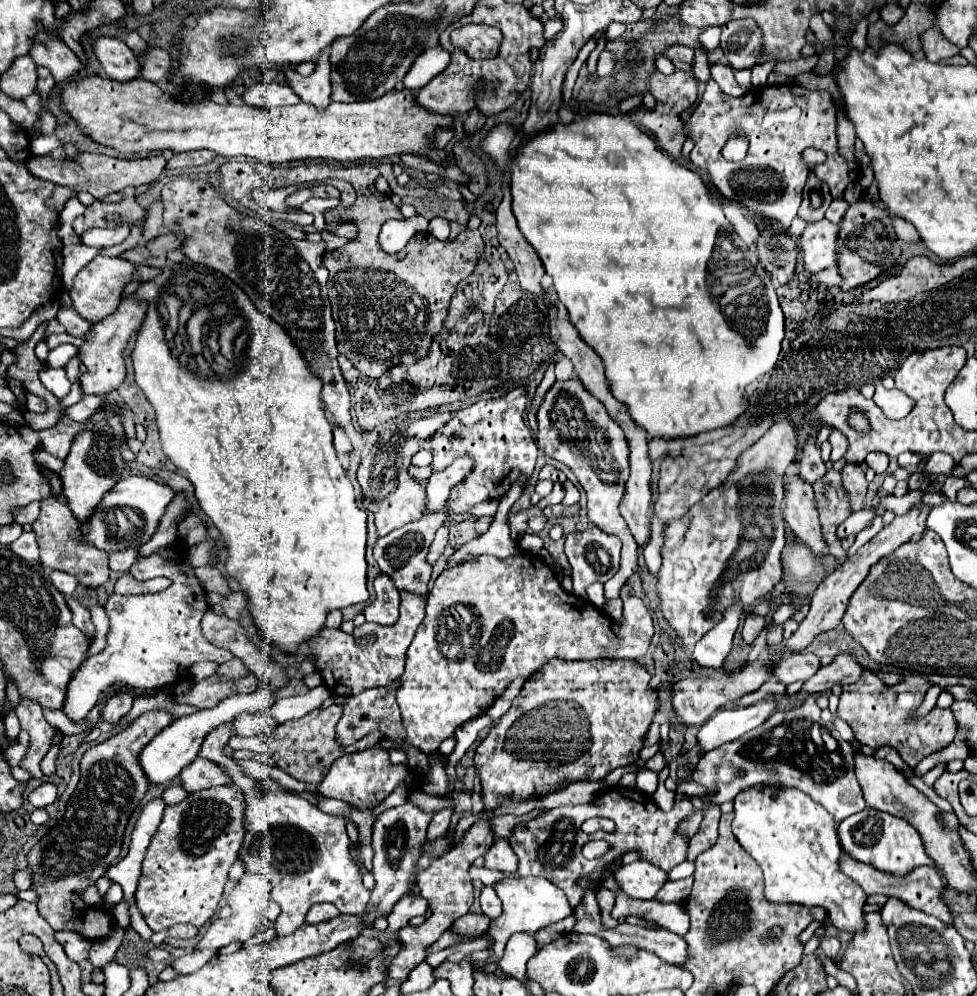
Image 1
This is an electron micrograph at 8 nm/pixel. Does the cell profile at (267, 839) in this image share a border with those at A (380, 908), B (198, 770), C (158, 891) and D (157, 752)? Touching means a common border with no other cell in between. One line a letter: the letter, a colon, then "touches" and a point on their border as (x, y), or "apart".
A: touches (366, 904)
B: touches (217, 766)
C: touches (243, 819)
D: touches (207, 734)

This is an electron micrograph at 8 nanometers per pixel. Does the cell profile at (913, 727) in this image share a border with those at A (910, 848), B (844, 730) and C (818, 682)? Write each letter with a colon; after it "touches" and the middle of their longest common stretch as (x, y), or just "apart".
A: apart
B: touches (851, 728)
C: touches (856, 680)

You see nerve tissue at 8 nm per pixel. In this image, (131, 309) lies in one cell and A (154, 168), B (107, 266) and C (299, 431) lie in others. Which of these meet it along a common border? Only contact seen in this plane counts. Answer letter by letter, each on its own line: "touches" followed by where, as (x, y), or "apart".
A: apart
B: touches (109, 315)
C: touches (145, 313)

